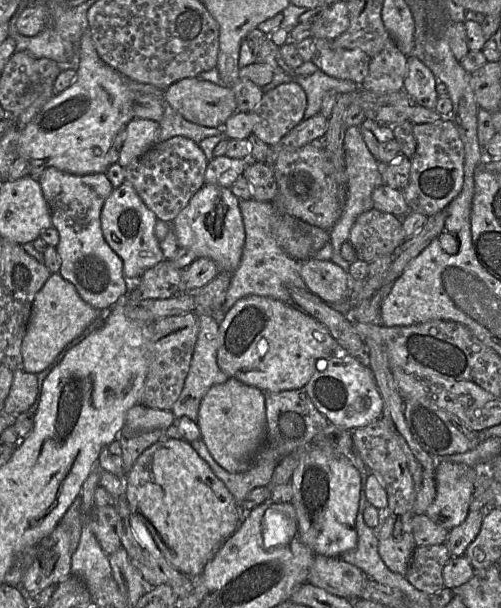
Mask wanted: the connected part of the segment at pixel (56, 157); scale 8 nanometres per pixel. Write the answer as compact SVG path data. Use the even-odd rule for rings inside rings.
M88 27L81 37L76 80L43 105L17 140L18 155L29 162L30 176L38 179L50 167L74 175L105 173L113 139L134 119L134 100L144 94L133 90L134 82L101 59Z

